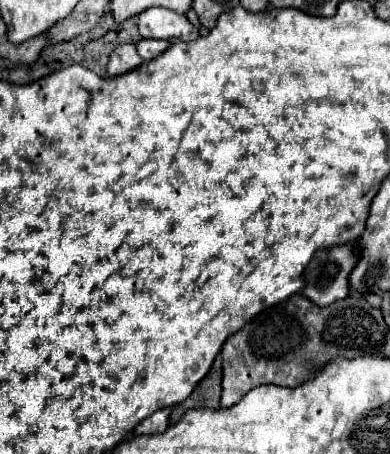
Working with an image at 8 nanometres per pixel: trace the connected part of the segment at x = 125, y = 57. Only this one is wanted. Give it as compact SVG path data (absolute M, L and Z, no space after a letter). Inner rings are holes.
M118 45L112 55L110 55L110 63L108 63L108 75L116 77L116 75L124 75L132 69L136 69L142 63L140 55L136 53L134 45Z

